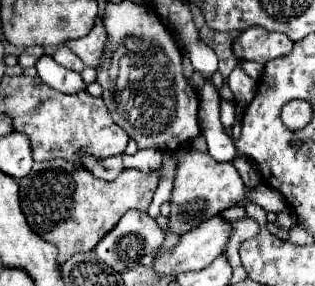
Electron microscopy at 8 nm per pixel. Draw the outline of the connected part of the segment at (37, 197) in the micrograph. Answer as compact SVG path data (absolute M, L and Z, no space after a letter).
M71 161L33 163L33 169L19 181L21 211L29 227L45 241L57 245L59 263L79 251L91 251L123 217L125 211L147 211L157 189L157 175L125 169L115 181L99 181L87 169L75 171Z

